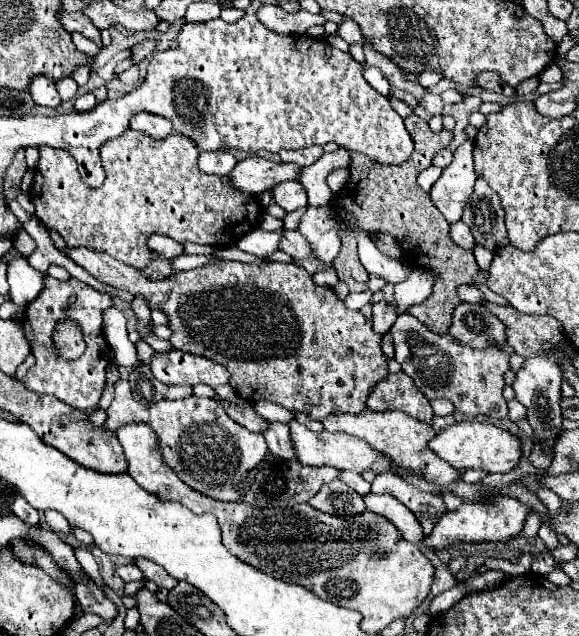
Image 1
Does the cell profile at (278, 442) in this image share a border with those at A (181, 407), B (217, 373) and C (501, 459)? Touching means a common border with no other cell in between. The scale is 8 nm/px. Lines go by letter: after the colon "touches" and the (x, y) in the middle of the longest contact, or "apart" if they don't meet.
A: touches (266, 443)
B: apart
C: apart

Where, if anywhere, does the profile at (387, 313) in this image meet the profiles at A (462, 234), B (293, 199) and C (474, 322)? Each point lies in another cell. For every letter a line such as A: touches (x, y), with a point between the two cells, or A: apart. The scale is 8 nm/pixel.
A: apart
B: apart
C: apart

